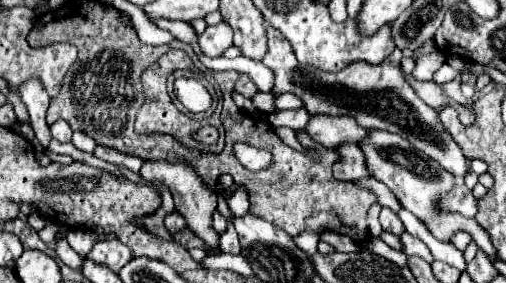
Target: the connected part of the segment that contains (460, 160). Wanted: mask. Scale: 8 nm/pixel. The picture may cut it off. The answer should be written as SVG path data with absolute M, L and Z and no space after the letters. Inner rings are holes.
M271 25L265 27L269 37L269 51L263 59L263 65L267 65L275 75L275 83L271 87L273 95L281 95L281 93L297 95L303 101L303 107L311 115L333 115L333 117L351 115L365 129L385 129L397 133L405 137L415 149L435 159L451 175L463 177L469 171L469 163L461 147L453 141L451 133L441 125L437 113L429 105L425 105L417 97L413 87L407 83L401 71L399 49L395 49L381 65L351 63L339 73L329 73L329 71L321 71L319 67L299 63L297 57L293 57L293 49L289 41L281 37L281 33L277 33L277 29L273 29Z

